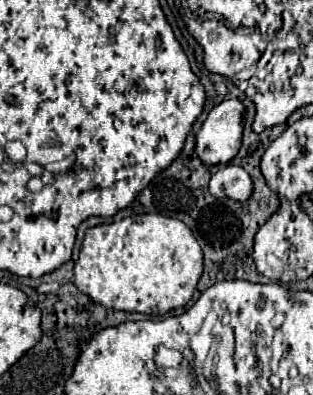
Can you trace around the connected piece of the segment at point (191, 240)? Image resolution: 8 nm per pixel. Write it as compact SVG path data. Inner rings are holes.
M145 213L87 229L73 273L75 287L103 307L165 315L193 297L203 273L203 251L191 229L179 219Z

